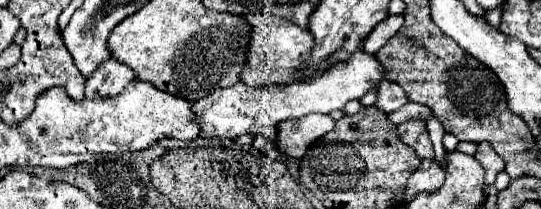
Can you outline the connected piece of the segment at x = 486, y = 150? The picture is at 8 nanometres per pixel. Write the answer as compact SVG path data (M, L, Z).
M481 142L477 152L475 152L475 158L479 160L479 164L485 168L485 178L487 178L487 184L493 186L495 182L495 176L499 170L503 170L503 162L501 162L501 156L493 150L493 146L489 142Z

